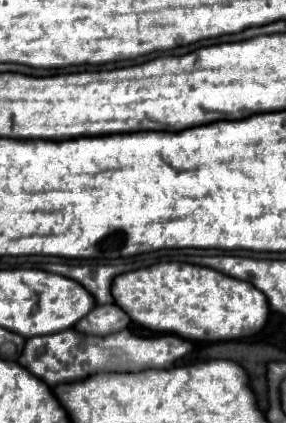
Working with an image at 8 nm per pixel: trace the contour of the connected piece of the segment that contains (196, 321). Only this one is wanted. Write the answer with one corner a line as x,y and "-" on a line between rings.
165,262
165,264
153,264
149,268
139,268
139,270
133,270
133,272
125,272
125,274
119,274
117,280
113,282
113,296
115,296
115,304
121,304
127,312
129,312
129,318
143,326
143,328
149,328
153,332
173,332
185,340
191,340
191,342
219,342
219,340
239,340
239,338
247,338
247,336
255,336
259,334
267,322
269,322
269,302
267,302
267,296
263,292
259,292
253,284
245,284
245,280
237,280
237,278
231,278
231,276
225,276
213,268
205,268
205,266
195,266
195,264
185,264
185,262

